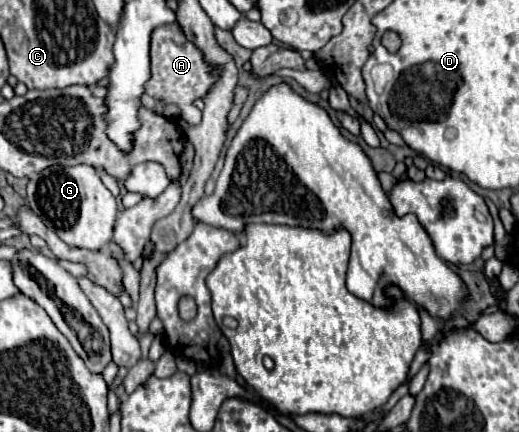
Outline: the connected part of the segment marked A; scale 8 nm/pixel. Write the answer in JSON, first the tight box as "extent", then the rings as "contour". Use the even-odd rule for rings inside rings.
{"extent":[146,23,218,125],"contour":[[[166,23],[154,29],[152,45],[150,45],[150,69],[152,77],[146,83],[146,93],[164,105],[174,103],[180,107],[182,117],[188,125],[198,125],[202,119],[200,109],[194,105],[196,99],[204,99],[206,93],[214,87],[218,77],[212,73],[214,65],[204,59],[204,53],[184,35],[178,23]]]}

